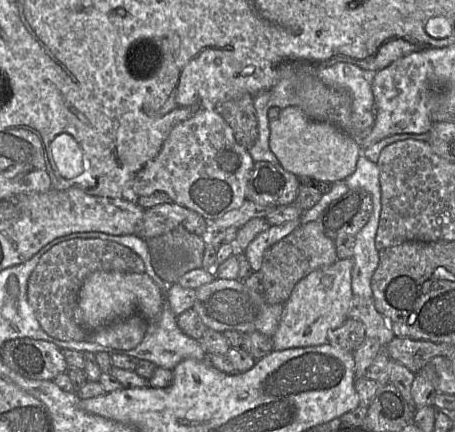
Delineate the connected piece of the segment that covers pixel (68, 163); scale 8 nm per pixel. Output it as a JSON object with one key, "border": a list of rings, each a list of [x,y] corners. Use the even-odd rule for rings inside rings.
{"border":[[[67,133],[57,135],[50,144],[50,152],[61,177],[72,179],[83,174],[84,152],[71,135]]]}

